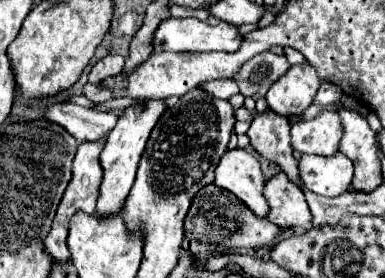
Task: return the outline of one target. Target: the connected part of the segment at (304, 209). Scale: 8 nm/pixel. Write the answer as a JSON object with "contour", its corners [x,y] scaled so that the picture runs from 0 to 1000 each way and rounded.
{"contour":[[[735,619],[699,640],[683,669],[683,705],[699,734],[694,791],[745,820],[808,820],[808,763],[787,683],[761,662]]]}

